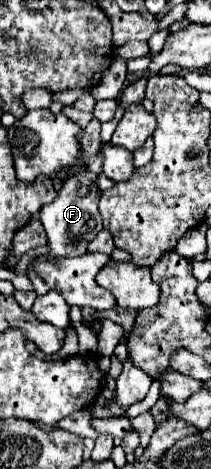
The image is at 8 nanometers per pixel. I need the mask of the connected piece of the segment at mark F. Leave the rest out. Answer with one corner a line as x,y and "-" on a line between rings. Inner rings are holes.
84,170
74,178
68,178
68,182
64,182
62,190
58,192
58,198
50,206
44,206
40,210
38,218
48,236
48,258
72,258
82,256
86,252
88,244
102,230
102,216
98,212
100,194
102,192
96,186
96,174

